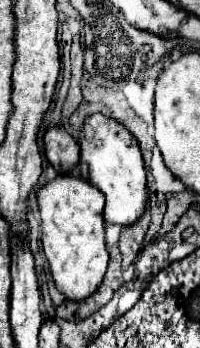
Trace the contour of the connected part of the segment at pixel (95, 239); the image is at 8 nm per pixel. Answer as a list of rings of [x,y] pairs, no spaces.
[[[67,174],[47,182],[37,192],[37,198],[43,226],[43,252],[49,260],[55,286],[67,300],[87,300],[87,296],[101,284],[109,262],[105,248],[103,194],[83,178]]]

